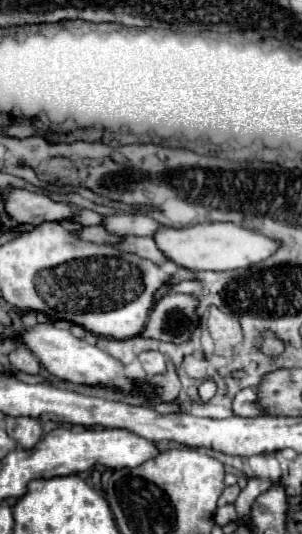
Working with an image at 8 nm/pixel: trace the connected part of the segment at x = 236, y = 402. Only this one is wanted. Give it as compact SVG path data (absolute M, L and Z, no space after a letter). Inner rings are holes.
M243 388L233 398L233 414L235 416L257 416L257 414L267 414L267 412L255 406L255 390Z

